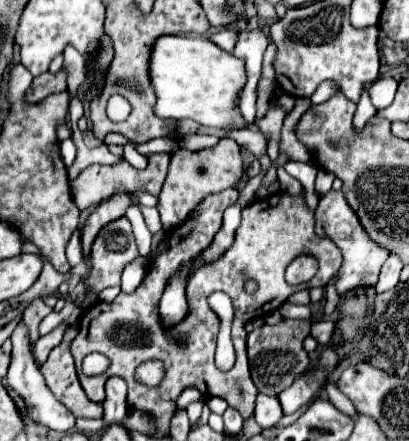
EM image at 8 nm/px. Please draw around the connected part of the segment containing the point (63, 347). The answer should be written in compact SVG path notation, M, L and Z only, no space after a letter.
M70 325L64 333L64 339L58 347L54 347L42 365L42 375L46 387L54 393L54 397L66 405L74 415L88 419L102 419L102 403L94 403L88 397L82 397L82 387L76 377L74 357L70 355L70 343L78 335L78 327Z

